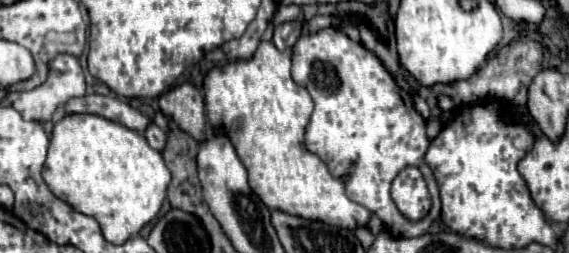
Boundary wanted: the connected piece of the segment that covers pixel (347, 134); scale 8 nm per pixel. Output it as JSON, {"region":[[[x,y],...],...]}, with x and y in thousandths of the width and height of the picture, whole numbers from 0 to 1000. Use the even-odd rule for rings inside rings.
{"region":[[[587,107],[562,115],[552,138],[531,138],[517,194],[513,194],[513,312],[520,336],[531,336],[545,383],[552,391],[552,447],[538,502],[538,589],[552,613],[559,613],[583,676],[583,692],[598,700],[605,684],[615,684],[615,708],[608,715],[608,771],[640,818],[647,834],[657,834],[682,897],[682,913],[696,937],[735,937],[752,913],[759,874],[773,850],[773,787],[770,787],[770,739],[763,715],[763,692],[756,660],[745,644],[749,589],[756,573],[749,542],[749,478],[735,439],[728,431],[724,383],[707,360],[707,344],[696,328],[696,312],[685,296],[685,281],[636,178],[626,178],[612,138]],[[714,660],[735,660],[745,692],[745,715],[752,731],[759,818],[756,842],[735,874],[721,874],[710,858],[699,818],[692,810],[685,779],[685,731],[692,700],[714,668]]]}

